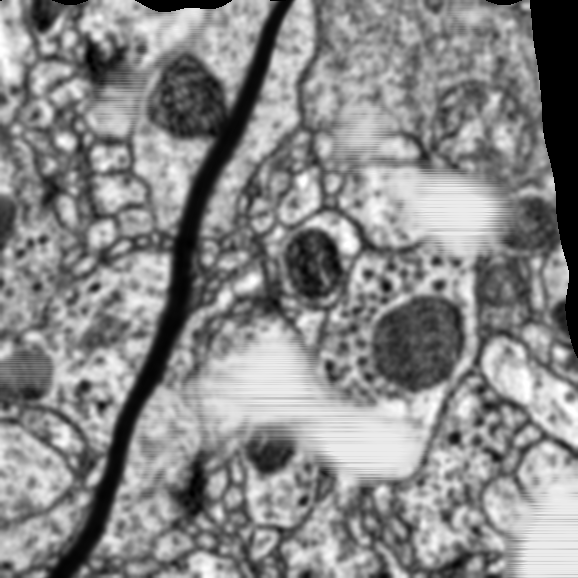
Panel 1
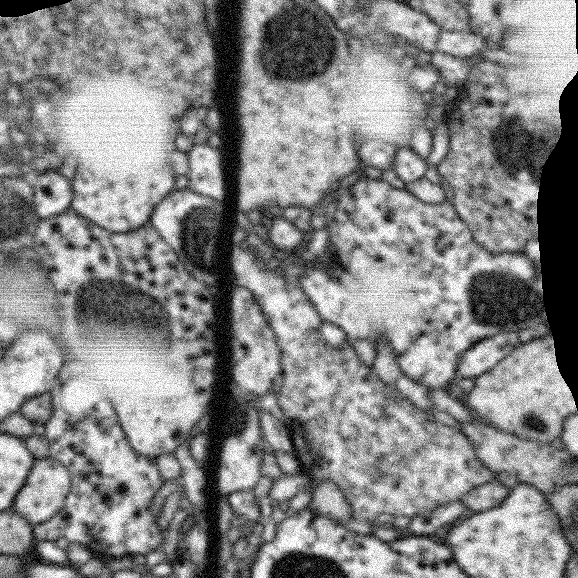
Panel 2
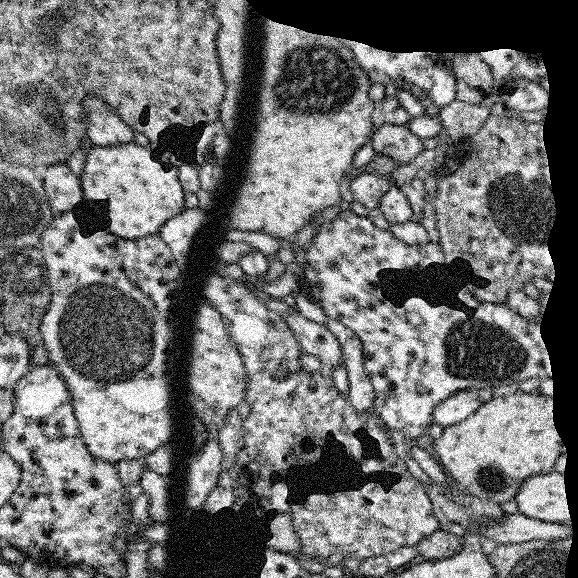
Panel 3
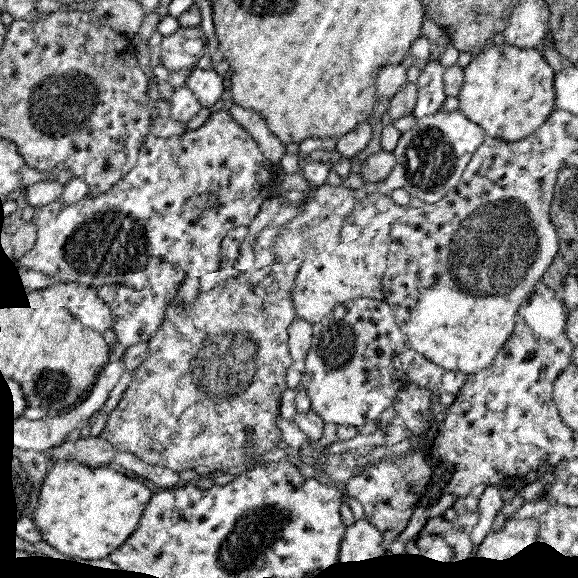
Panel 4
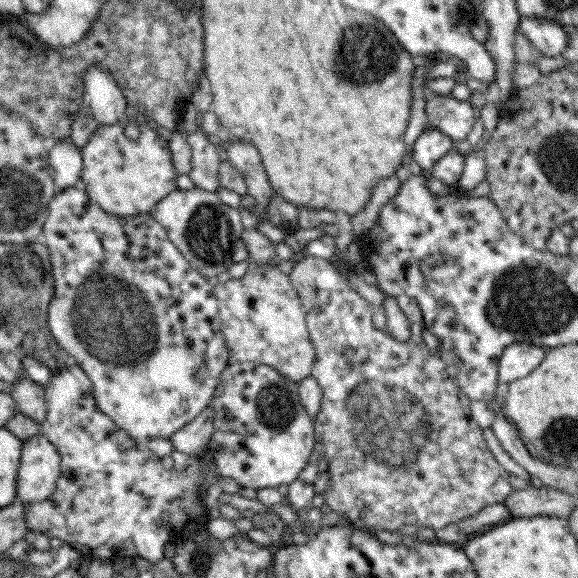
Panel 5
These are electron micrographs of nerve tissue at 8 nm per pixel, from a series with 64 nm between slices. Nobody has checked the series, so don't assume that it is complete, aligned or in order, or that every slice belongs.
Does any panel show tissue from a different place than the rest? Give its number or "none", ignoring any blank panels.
none

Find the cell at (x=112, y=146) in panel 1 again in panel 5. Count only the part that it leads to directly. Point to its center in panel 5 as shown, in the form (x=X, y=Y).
(x=455, y=118)

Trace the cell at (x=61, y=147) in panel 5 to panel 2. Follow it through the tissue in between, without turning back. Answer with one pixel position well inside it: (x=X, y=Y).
(x=53, y=197)

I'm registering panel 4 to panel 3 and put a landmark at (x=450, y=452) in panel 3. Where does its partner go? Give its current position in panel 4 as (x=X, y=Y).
(x=95, y=358)

